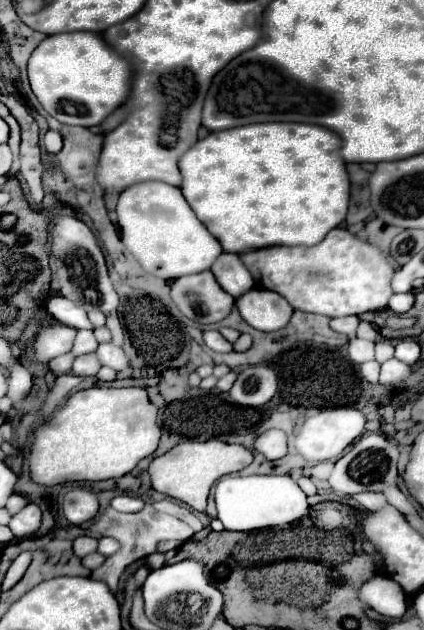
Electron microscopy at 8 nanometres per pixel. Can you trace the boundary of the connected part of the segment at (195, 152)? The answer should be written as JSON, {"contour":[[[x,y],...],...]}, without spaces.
{"contour":[[[267,122],[267,124],[249,124],[249,126],[239,126],[231,130],[219,130],[211,132],[207,138],[197,140],[195,146],[191,146],[181,158],[179,158],[179,170],[183,176],[181,182],[181,192],[197,218],[207,226],[207,230],[221,242],[223,252],[235,252],[241,254],[245,250],[259,250],[267,246],[315,246],[323,236],[331,230],[337,228],[347,214],[349,206],[349,176],[345,170],[345,162],[339,156],[339,136],[327,128],[319,128],[313,124],[283,124],[283,122]]]}

